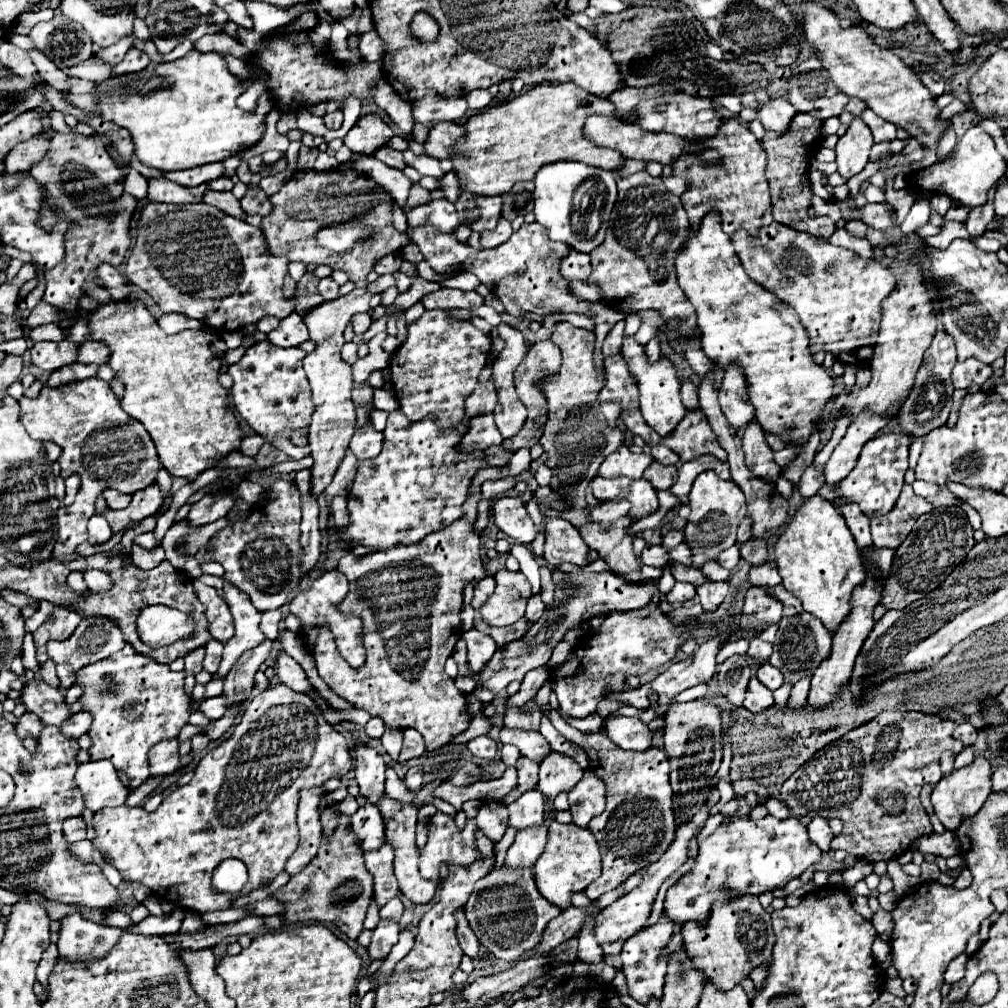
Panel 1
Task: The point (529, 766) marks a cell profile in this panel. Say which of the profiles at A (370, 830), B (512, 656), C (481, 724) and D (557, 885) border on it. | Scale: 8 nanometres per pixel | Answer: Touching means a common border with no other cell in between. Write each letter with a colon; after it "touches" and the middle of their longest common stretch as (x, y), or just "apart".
A: apart
B: apart
C: apart
D: apart

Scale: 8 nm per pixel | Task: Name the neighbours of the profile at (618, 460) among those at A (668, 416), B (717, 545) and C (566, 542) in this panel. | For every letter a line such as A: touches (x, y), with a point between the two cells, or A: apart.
A: apart
B: apart
C: apart

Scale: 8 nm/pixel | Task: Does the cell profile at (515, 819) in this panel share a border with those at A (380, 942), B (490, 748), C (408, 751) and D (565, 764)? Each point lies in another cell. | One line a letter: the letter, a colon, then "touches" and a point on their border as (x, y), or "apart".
A: apart
B: apart
C: apart
D: touches (541, 792)

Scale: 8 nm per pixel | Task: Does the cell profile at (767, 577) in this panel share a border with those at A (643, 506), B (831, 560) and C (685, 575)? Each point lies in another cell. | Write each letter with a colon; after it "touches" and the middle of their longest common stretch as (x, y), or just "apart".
A: apart
B: touches (777, 569)
C: apart

